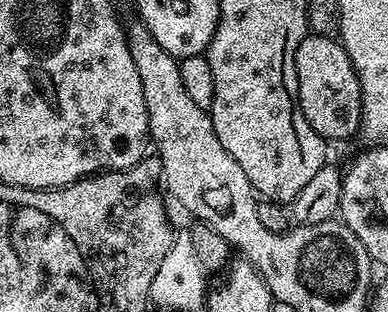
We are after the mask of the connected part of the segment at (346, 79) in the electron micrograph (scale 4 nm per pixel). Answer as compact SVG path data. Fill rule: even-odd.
M305 36L296 51L296 77L302 114L324 141L348 140L359 133L362 90L358 74L339 39Z

